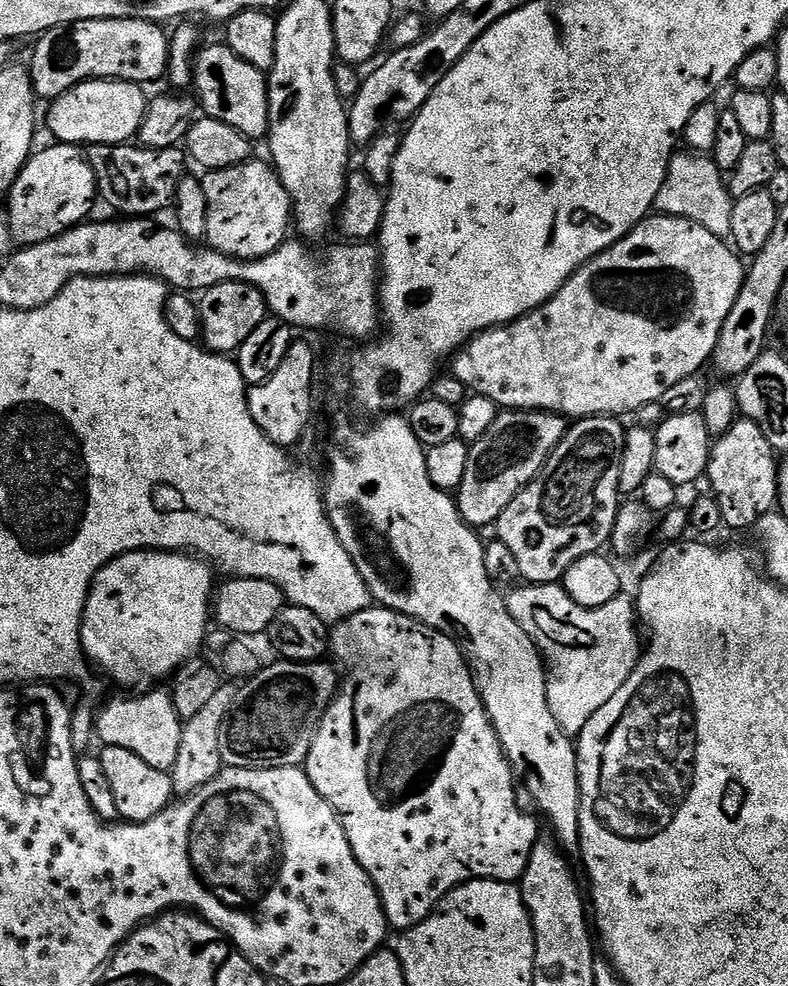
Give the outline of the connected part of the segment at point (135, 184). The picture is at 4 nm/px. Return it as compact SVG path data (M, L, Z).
M132 142L90 144L86 148L86 159L94 170L99 199L105 200L114 211L120 212L116 214L124 218L152 218L155 212L163 208L171 209L178 186L190 168L185 149L180 146L145 148Z

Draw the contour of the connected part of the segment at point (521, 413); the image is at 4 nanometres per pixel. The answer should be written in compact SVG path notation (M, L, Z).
M526 408L501 411L494 426L469 447L466 475L454 493L461 518L477 530L495 524L502 510L542 471L569 427L569 421L554 412L530 412Z

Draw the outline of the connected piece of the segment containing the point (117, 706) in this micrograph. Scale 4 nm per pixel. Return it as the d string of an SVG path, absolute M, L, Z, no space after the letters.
M144 690L139 694L128 694L125 700L110 701L96 716L96 736L101 745L130 750L130 754L138 754L142 762L154 766L154 770L171 773L174 762L178 762L184 724L176 713L171 691L152 691L156 690Z

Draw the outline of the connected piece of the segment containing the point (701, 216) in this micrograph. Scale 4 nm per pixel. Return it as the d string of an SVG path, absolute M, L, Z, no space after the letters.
M673 155L672 161L668 164L668 173L662 182L662 190L658 190L655 211L666 216L686 218L698 226L706 226L706 230L710 230L710 234L714 234L723 240L728 240L730 237L730 214L732 213L734 201L731 192L728 190L725 173L721 172L720 167L707 155L680 155Z

